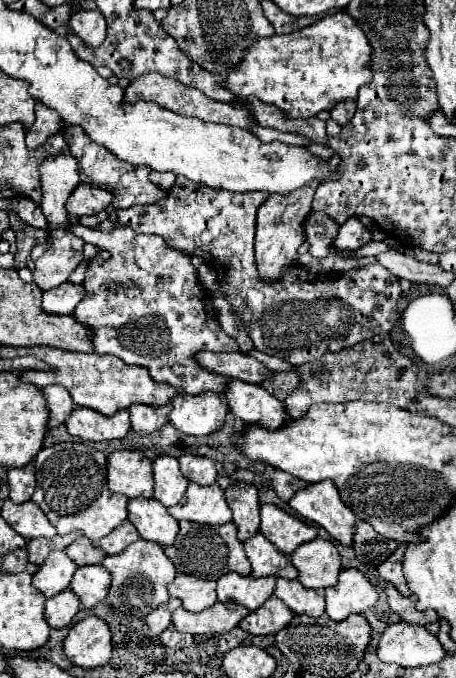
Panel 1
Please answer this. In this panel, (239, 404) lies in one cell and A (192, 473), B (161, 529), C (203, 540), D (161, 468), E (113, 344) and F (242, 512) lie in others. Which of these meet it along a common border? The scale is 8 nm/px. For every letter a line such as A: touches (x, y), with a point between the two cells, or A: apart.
A: apart
B: apart
C: apart
D: apart
E: touches (225, 385)
F: apart

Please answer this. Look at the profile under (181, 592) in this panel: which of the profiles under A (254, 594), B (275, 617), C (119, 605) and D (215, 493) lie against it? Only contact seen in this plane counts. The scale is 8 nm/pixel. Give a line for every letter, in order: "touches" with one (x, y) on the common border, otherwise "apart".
A: touches (215, 591)
B: apart
C: touches (169, 584)
D: apart

